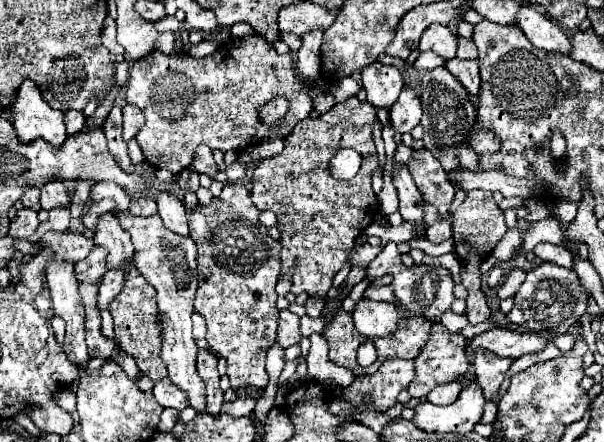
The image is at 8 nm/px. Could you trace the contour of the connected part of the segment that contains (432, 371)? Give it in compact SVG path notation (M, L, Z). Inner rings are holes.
M436 323L432 325L432 337L428 339L424 351L416 357L414 361L414 371L416 371L416 377L414 381L410 383L408 391L412 397L426 397L436 385L444 385L444 383L452 383L456 381L456 377L460 373L466 373L468 367L470 367L470 359L468 359L468 353L466 353L466 347L468 347L468 341L458 335L458 333L450 333L442 323Z

